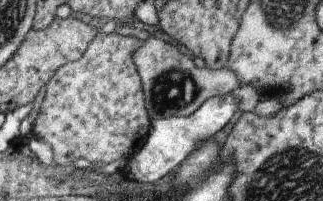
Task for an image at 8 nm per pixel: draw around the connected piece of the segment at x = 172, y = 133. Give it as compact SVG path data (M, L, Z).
M218 95L205 100L187 117L150 120L150 128L142 146L128 158L128 172L132 174L133 180L152 184L170 174L194 149L213 137L236 110L237 103L232 96Z

